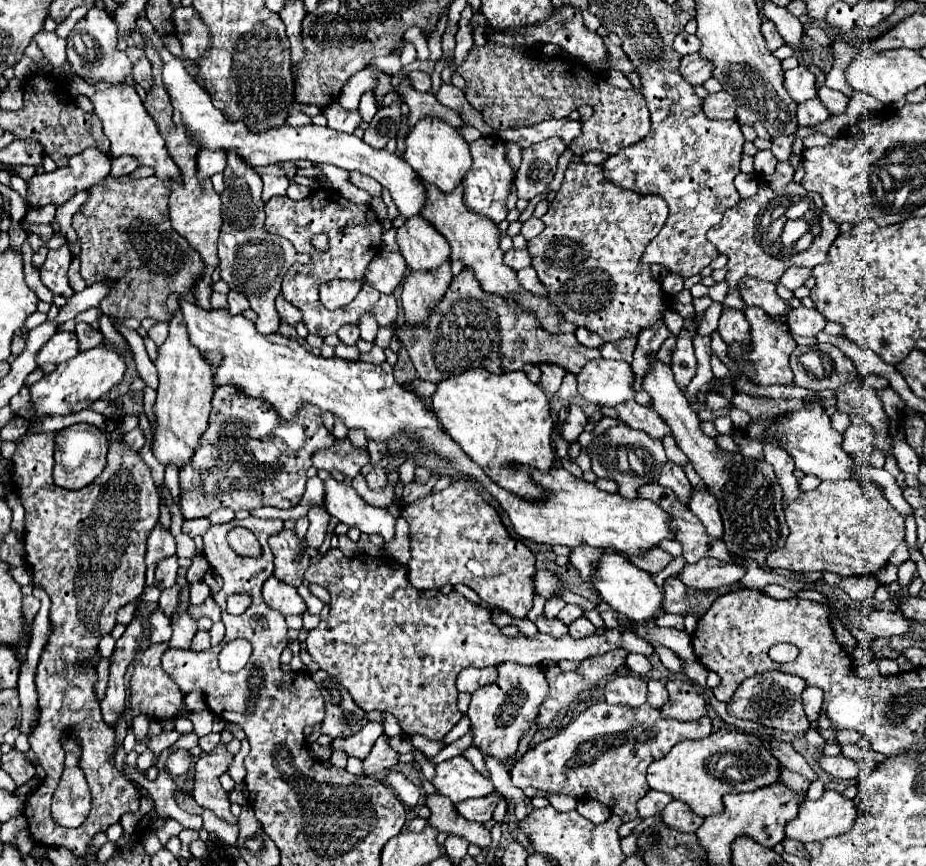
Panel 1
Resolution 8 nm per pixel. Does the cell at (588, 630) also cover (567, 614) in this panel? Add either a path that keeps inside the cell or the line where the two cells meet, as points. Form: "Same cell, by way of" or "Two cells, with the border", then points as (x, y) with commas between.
Two cells, with the border (568, 627), (570, 626), (570, 624), (572, 624), (574, 620), (577, 620), (578, 618), (580, 618), (580, 616), (585, 615)

